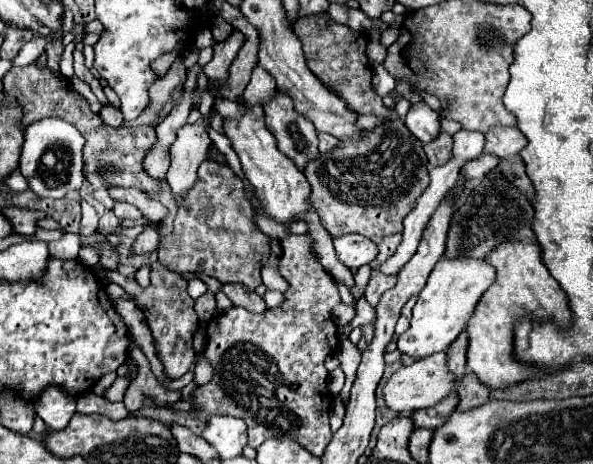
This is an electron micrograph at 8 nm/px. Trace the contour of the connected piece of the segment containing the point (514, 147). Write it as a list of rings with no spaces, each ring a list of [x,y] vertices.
[[[493,127],[485,135],[485,153],[491,153],[499,159],[511,159],[521,153],[521,149],[527,147],[527,139],[519,129],[513,127]]]

